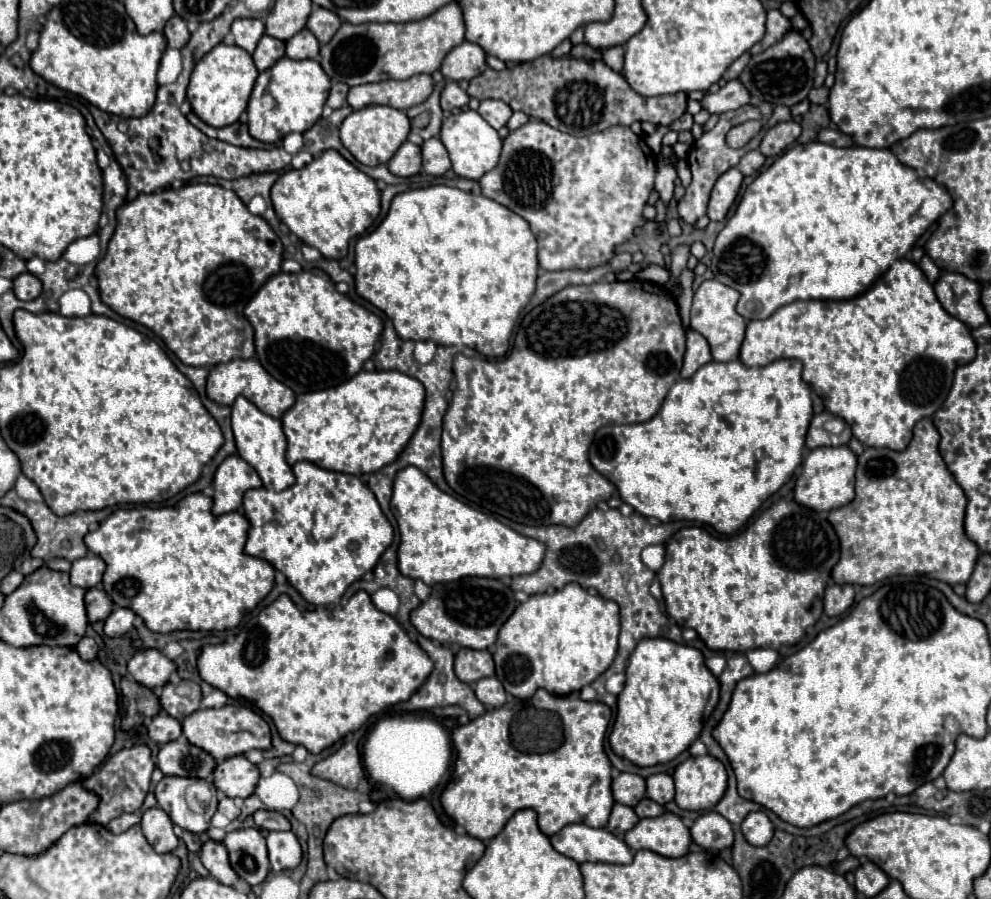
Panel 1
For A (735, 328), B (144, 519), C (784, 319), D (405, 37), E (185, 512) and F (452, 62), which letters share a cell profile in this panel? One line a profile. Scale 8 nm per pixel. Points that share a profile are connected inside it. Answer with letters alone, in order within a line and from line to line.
A
B E
C
D
F

